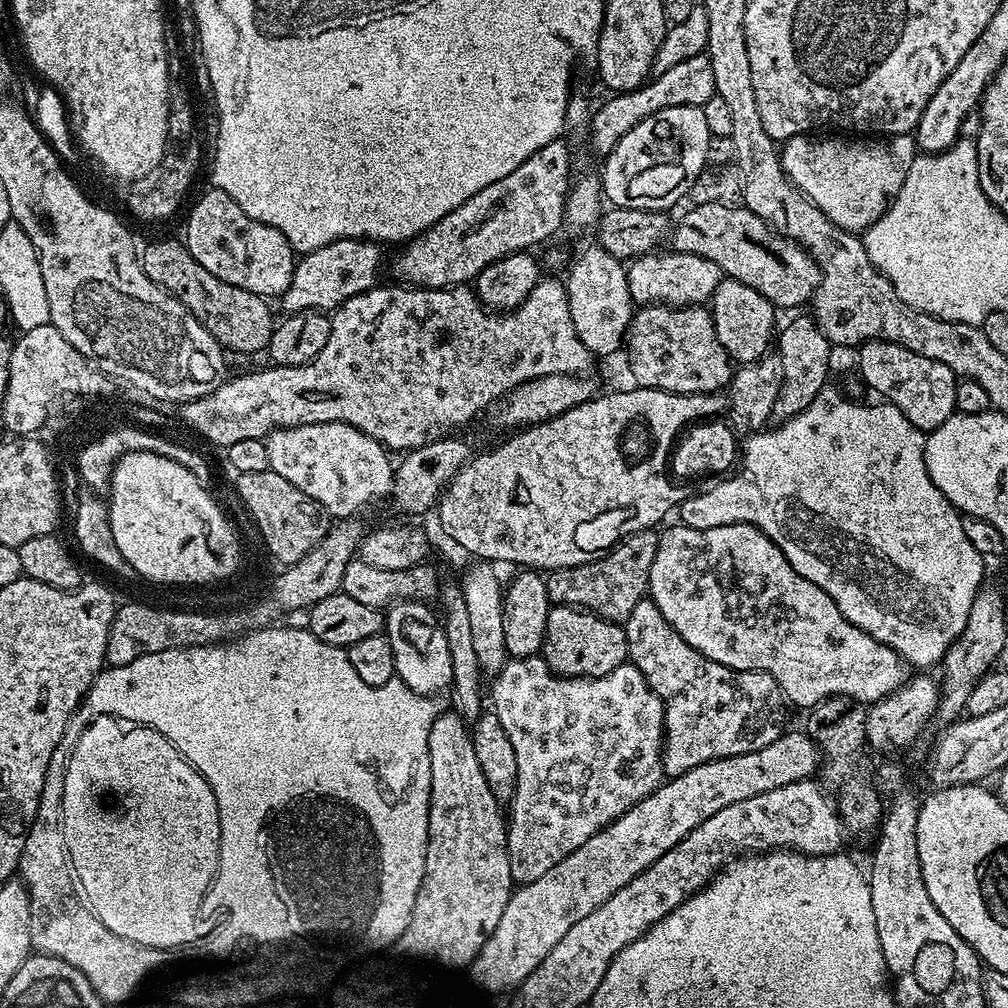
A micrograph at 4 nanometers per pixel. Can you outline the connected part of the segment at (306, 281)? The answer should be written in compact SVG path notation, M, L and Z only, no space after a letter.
M335 240L313 252L303 253L296 261L292 281L284 291L283 311L335 310L350 298L377 287L380 276L379 243L371 240Z

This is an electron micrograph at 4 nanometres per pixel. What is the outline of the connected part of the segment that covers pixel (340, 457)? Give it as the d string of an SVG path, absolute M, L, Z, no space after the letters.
M346 422L275 428L263 441L271 471L282 474L290 486L298 486L302 494L314 498L329 517L355 517L367 504L391 493L394 464L388 461L389 449Z

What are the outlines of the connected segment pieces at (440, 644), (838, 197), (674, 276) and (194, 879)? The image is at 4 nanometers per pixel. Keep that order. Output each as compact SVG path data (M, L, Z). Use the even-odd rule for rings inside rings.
M401 600L386 612L386 635L394 649L396 676L415 692L437 694L452 683L450 646L441 617L431 612L427 603Z
M816 134L791 136L783 141L780 148L780 161L784 173L794 182L802 194L806 194L838 227L848 232L863 233L888 209L892 199L902 190L902 182L906 182L906 174L910 174L910 166L916 161L918 149L911 135L890 136L887 138L848 138L852 140L835 140L832 136L824 136L819 140Z
M653 250L646 256L635 257L627 265L628 285L630 286L630 298L633 305L667 304L669 308L690 308L707 305L722 279L719 266L706 258L698 258L698 254L686 254L685 252L671 250L665 252L665 256L663 256L663 251Z
M115 716L95 717L81 730L70 754L60 815L68 862L79 895L106 930L147 948L176 950L193 939L196 915L216 877L218 802L206 778L161 732L143 726L120 727L124 726Z

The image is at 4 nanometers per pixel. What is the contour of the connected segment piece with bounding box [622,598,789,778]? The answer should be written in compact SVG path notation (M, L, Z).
M650 598L640 600L638 606L630 610L622 627L626 634L628 660L643 674L654 694L658 694L664 704L664 751L660 754L660 761L665 777L681 776L686 774L686 770L694 770L694 766L702 766L718 758L762 750L762 746L770 746L770 742L784 735L784 719L789 709L786 707L783 690L778 682L774 682L774 678L770 678L770 674L733 672L731 668L706 658L694 650L694 646L690 646L690 642L686 642L682 634L670 626L670 622L666 622L666 618L662 618L662 610L658 610Z

